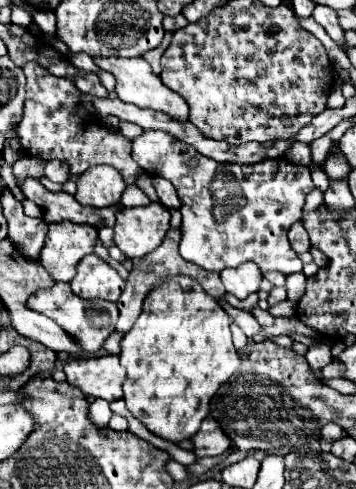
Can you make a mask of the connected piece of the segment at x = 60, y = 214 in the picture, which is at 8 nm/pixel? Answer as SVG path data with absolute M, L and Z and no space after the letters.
M27 178L21 186L23 194L33 200L41 210L45 222L77 222L77 224L89 224L89 226L115 226L115 214L123 210L123 204L117 204L115 208L93 208L93 206L81 206L71 194L65 192L49 192L45 190L39 180Z

